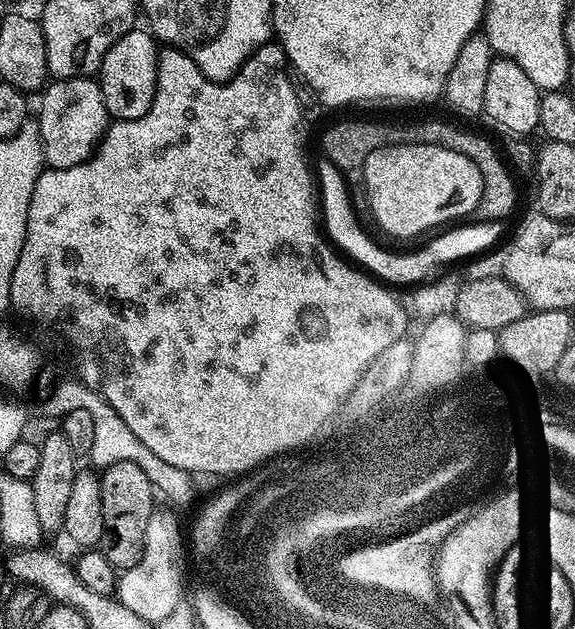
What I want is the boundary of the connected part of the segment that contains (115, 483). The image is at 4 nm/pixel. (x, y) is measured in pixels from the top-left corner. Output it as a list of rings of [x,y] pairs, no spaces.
[[[132,461],[116,462],[105,467],[100,476],[102,490],[102,522],[104,539],[102,551],[113,568],[127,570],[143,558],[144,535],[146,526],[154,509],[152,495],[154,489],[149,478],[146,478],[141,467]]]

